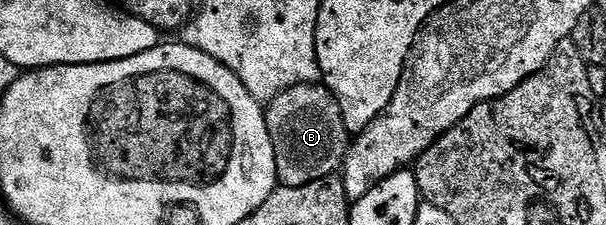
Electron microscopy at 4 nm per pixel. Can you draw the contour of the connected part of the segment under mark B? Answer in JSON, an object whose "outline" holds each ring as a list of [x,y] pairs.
{"outline":[[[295,85],[284,93],[279,93],[272,101],[267,102],[266,116],[268,130],[276,156],[276,175],[281,186],[302,187],[314,183],[323,177],[331,177],[344,164],[344,155],[350,144],[350,131],[344,122],[342,107],[338,99],[330,92],[327,85]]]}

